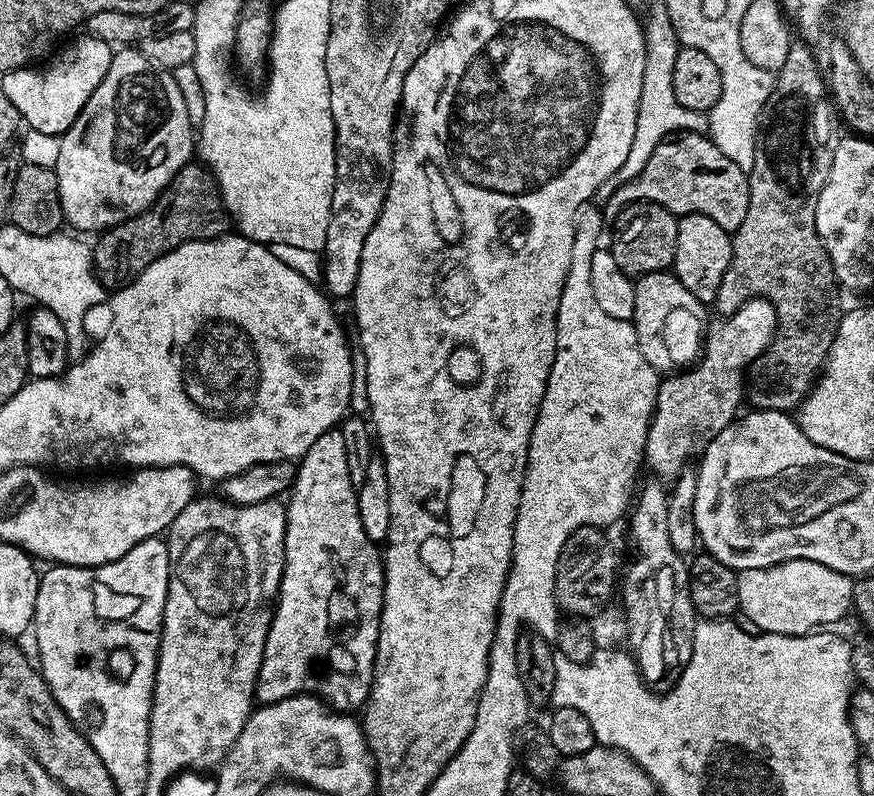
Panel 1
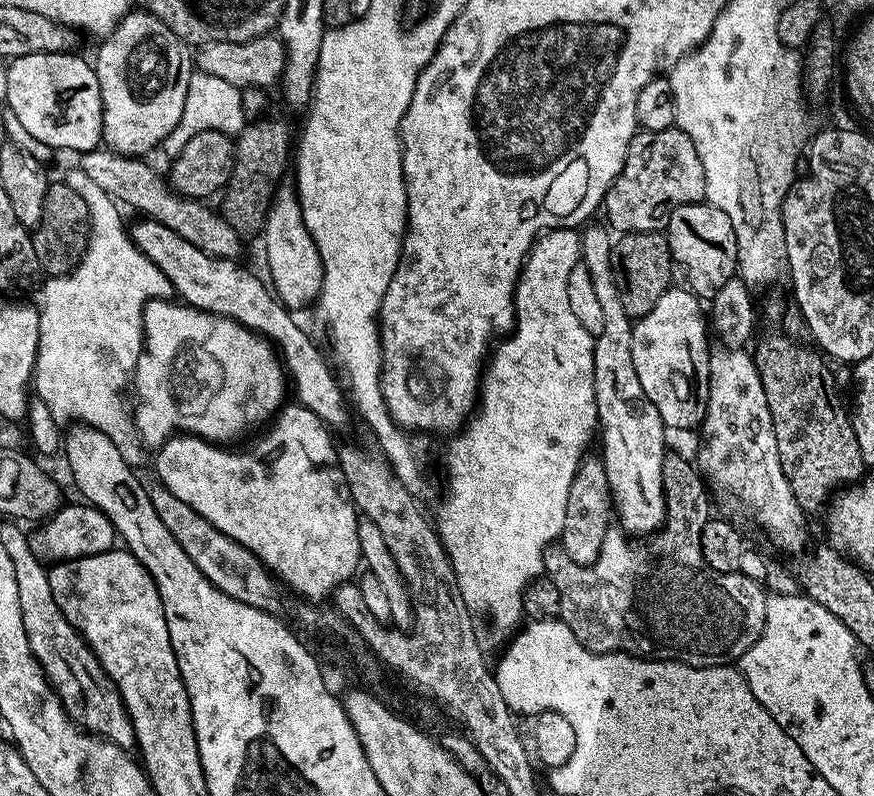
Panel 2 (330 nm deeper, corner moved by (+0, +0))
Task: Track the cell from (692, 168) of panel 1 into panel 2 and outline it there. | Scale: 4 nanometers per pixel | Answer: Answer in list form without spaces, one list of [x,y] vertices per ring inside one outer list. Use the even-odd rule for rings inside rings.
[[[673,126],[666,130],[658,130],[657,132],[646,132],[643,130],[637,131],[636,136],[630,142],[630,150],[626,154],[626,162],[622,166],[622,170],[618,174],[618,178],[610,186],[610,190],[604,196],[604,202],[602,205],[603,215],[608,215],[607,223],[611,225],[613,229],[617,228],[617,233],[623,234],[626,232],[659,232],[665,227],[666,221],[670,213],[674,211],[678,206],[683,204],[698,204],[705,199],[704,191],[706,190],[706,178],[704,177],[704,171],[702,170],[702,158],[698,158],[698,150],[696,144],[690,142],[690,138],[679,128]]]

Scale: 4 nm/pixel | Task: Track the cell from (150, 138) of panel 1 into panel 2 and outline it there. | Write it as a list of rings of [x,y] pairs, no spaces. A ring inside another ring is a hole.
[[[143,10],[129,11],[101,44],[94,67],[102,94],[103,143],[124,156],[143,157],[151,148],[159,149],[178,126],[194,71],[193,57],[170,26]]]

